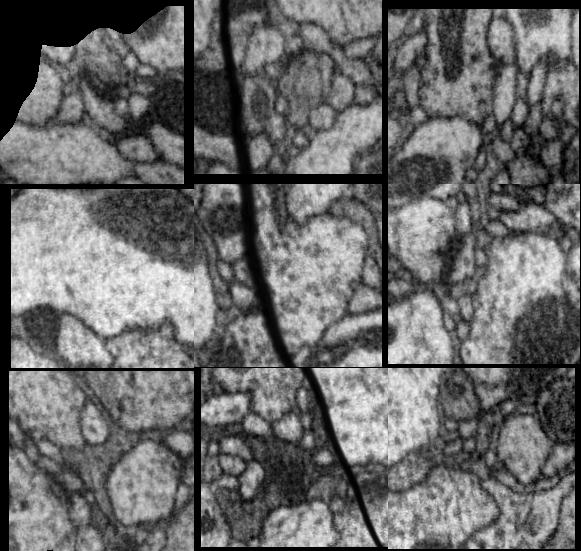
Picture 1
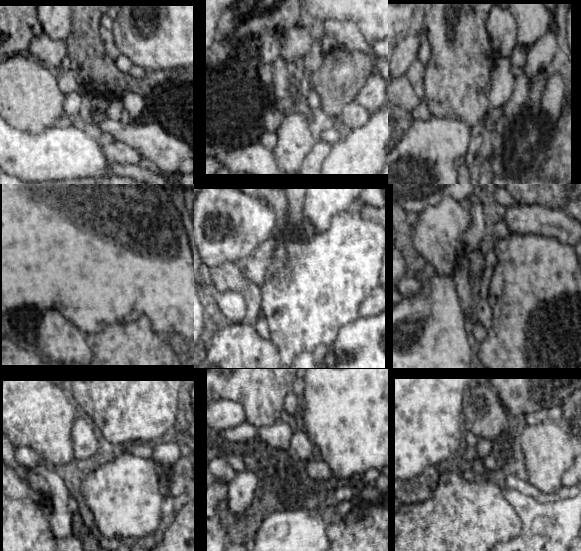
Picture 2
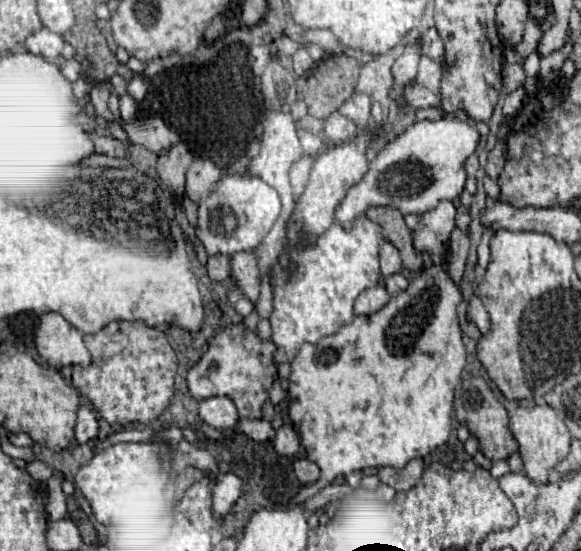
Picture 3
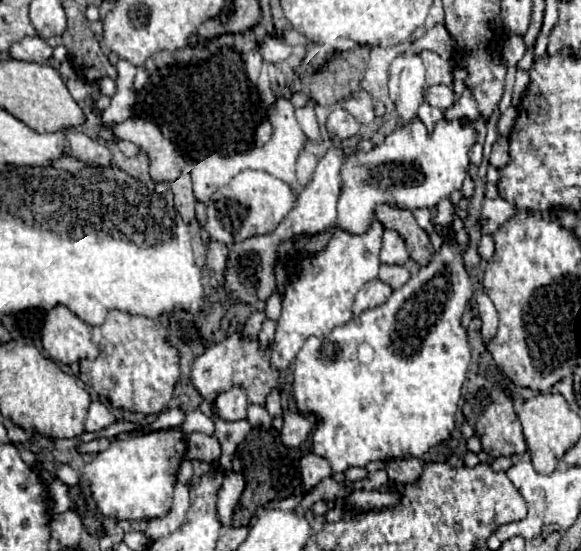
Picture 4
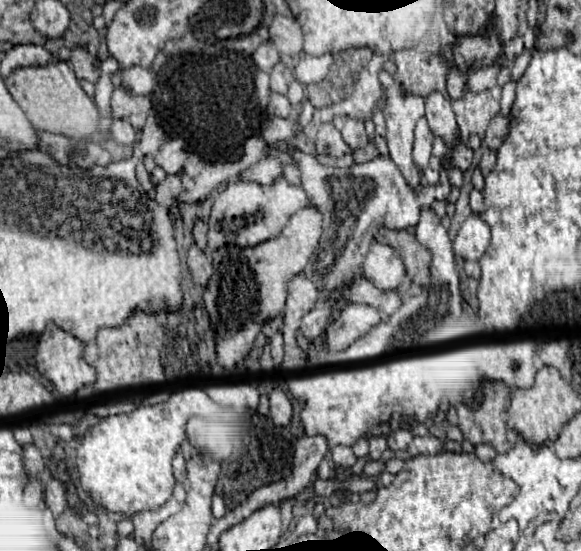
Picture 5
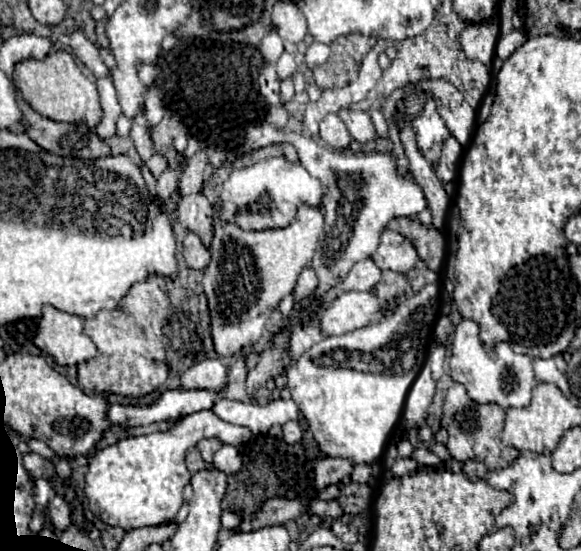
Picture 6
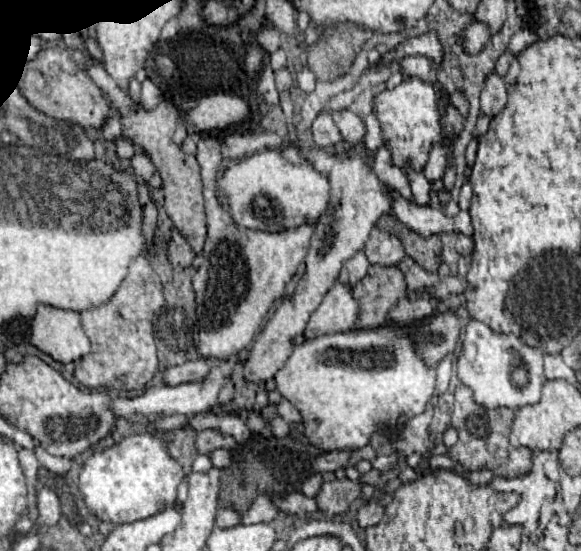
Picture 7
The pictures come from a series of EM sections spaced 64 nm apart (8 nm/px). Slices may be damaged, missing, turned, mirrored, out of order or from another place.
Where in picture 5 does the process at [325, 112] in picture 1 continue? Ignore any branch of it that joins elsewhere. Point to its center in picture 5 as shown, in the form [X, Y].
[329, 142]

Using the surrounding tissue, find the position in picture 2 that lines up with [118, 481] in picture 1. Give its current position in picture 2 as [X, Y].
[101, 494]

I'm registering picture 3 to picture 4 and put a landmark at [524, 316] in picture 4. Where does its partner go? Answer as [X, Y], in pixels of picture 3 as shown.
[517, 321]

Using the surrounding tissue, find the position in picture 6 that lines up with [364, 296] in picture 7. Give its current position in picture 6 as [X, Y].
[373, 298]

